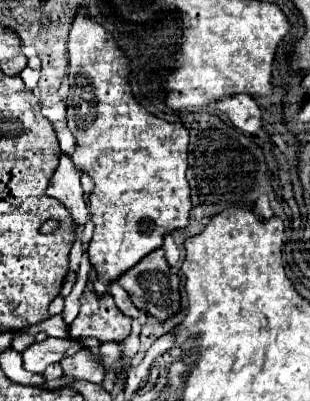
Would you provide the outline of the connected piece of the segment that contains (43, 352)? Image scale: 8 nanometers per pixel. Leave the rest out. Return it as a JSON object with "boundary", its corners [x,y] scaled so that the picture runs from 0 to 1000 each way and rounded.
{"boundary":[[[155,840],[135,855],[110,855],[90,870],[71,875],[77,890],[77,920],[97,930],[142,930],[142,920],[161,905],[187,905],[194,895],[252,880],[265,860],[239,845],[174,845]]]}

